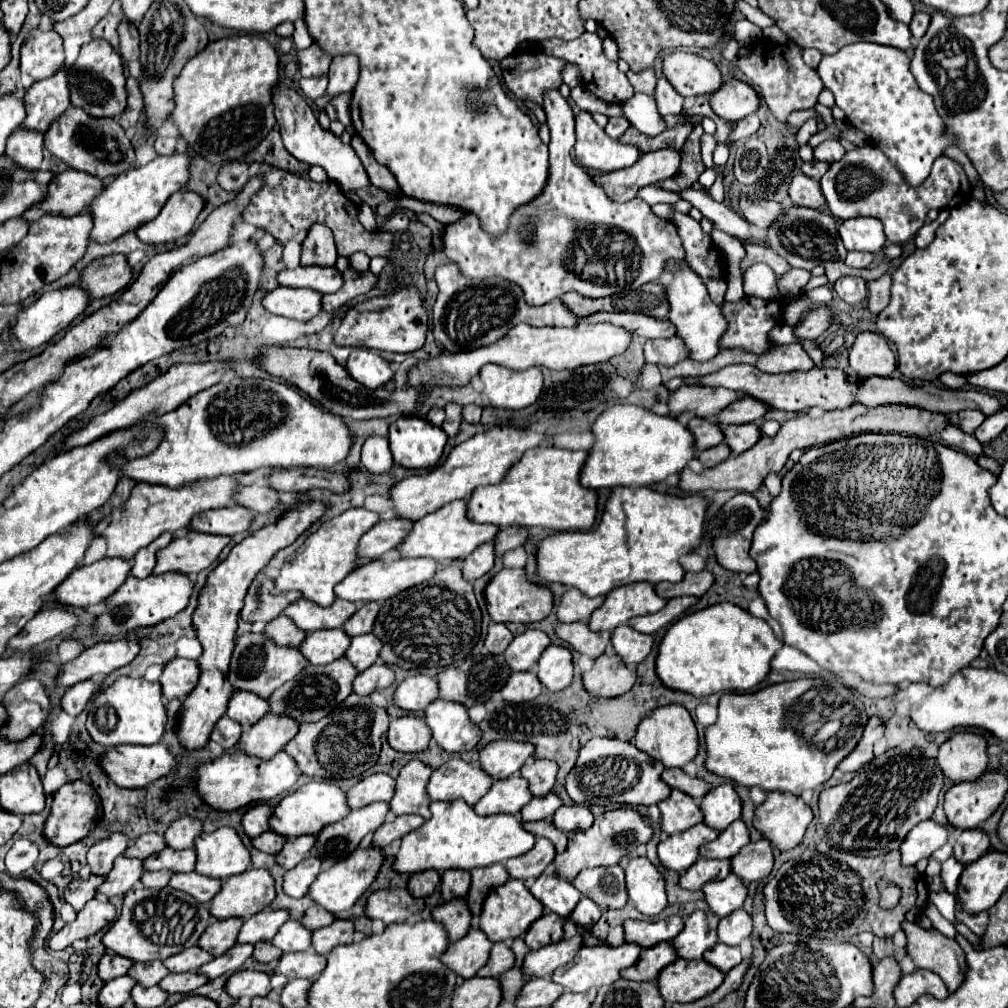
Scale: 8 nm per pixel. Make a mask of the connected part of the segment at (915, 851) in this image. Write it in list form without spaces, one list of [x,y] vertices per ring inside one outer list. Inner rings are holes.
[[[924,820],[912,828],[900,846],[902,864],[916,864],[920,858],[930,858],[934,850],[948,842],[948,826],[936,820]]]

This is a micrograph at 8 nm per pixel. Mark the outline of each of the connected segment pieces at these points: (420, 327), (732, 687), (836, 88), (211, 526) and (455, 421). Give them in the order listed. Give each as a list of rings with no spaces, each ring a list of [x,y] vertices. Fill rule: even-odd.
[[[400,288],[394,294],[378,296],[364,300],[362,304],[348,310],[342,324],[334,334],[336,346],[362,346],[374,350],[388,350],[388,352],[402,352],[410,354],[422,348],[426,340],[428,318],[426,310],[420,304],[420,294],[414,288]]]
[[[722,602],[710,608],[704,608],[700,612],[688,614],[668,628],[658,648],[656,672],[658,672],[658,678],[668,688],[690,692],[694,696],[708,696],[714,692],[748,692],[768,676],[770,662],[782,646],[784,642],[776,638],[776,634],[772,632],[766,620],[752,616],[748,610],[732,602]]]
[[[856,42],[832,56],[824,56],[816,70],[824,86],[832,90],[836,106],[846,112],[846,120],[856,130],[862,130],[872,146],[886,154],[910,186],[922,184],[930,174],[932,162],[946,148],[956,146],[956,136],[944,132],[944,120],[936,112],[932,96],[916,86],[910,72],[910,58],[904,50]]]
[[[226,506],[218,510],[206,510],[198,516],[194,516],[190,528],[198,532],[208,532],[208,534],[224,534],[224,536],[234,536],[240,532],[246,532],[252,526],[254,516],[250,510],[244,510],[244,506]]]
[[[448,404],[444,410],[446,410],[446,420],[444,420],[444,424],[442,424],[442,430],[444,430],[450,438],[454,438],[454,436],[458,434],[458,430],[460,430],[460,424],[462,424],[462,406],[458,406],[458,404]]]

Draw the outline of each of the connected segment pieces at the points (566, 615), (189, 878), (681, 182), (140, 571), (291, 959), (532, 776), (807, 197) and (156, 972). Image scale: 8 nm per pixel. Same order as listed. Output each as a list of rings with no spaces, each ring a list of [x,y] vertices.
[[[568,590],[558,606],[558,620],[560,622],[588,622],[592,612],[602,606],[602,598],[588,598],[586,594],[580,594],[580,590]]]
[[[188,872],[188,874],[174,874],[170,880],[170,886],[176,890],[182,890],[186,894],[192,894],[198,902],[208,904],[222,886],[220,878],[208,878],[196,872]]]
[[[696,124],[682,148],[682,162],[680,162],[680,170],[678,174],[672,178],[674,190],[686,190],[690,188],[698,176],[706,170],[702,156],[700,156],[700,138],[702,138],[704,130],[700,124]]]
[[[162,534],[160,538],[156,538],[150,546],[146,546],[144,550],[140,550],[134,560],[132,560],[132,576],[136,578],[146,578],[150,576],[154,564],[156,564],[156,552],[164,546],[168,546],[172,542],[172,534]]]
[[[308,950],[304,954],[282,954],[280,964],[276,966],[276,974],[284,974],[286,978],[316,978],[326,966],[326,956],[316,954],[314,950]]]
[[[532,760],[522,766],[520,774],[528,780],[534,796],[544,796],[552,790],[558,774],[558,766],[552,760]]]
[[[798,174],[792,182],[790,182],[790,200],[794,206],[806,206],[806,208],[814,208],[820,210],[826,206],[826,200],[820,192],[820,184],[804,174]]]
[[[136,962],[128,970],[128,976],[132,976],[142,986],[156,986],[166,974],[168,974],[168,968],[162,966],[162,962],[140,962],[140,964]]]

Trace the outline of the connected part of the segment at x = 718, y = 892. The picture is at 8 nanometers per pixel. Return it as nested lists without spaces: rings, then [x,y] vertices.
[[[728,874],[728,878],[724,880],[716,880],[716,882],[708,882],[704,888],[706,894],[706,902],[710,906],[710,910],[714,914],[728,916],[732,910],[742,908],[746,896],[748,896],[748,888],[744,882],[740,882],[740,878],[736,878],[736,874]]]

